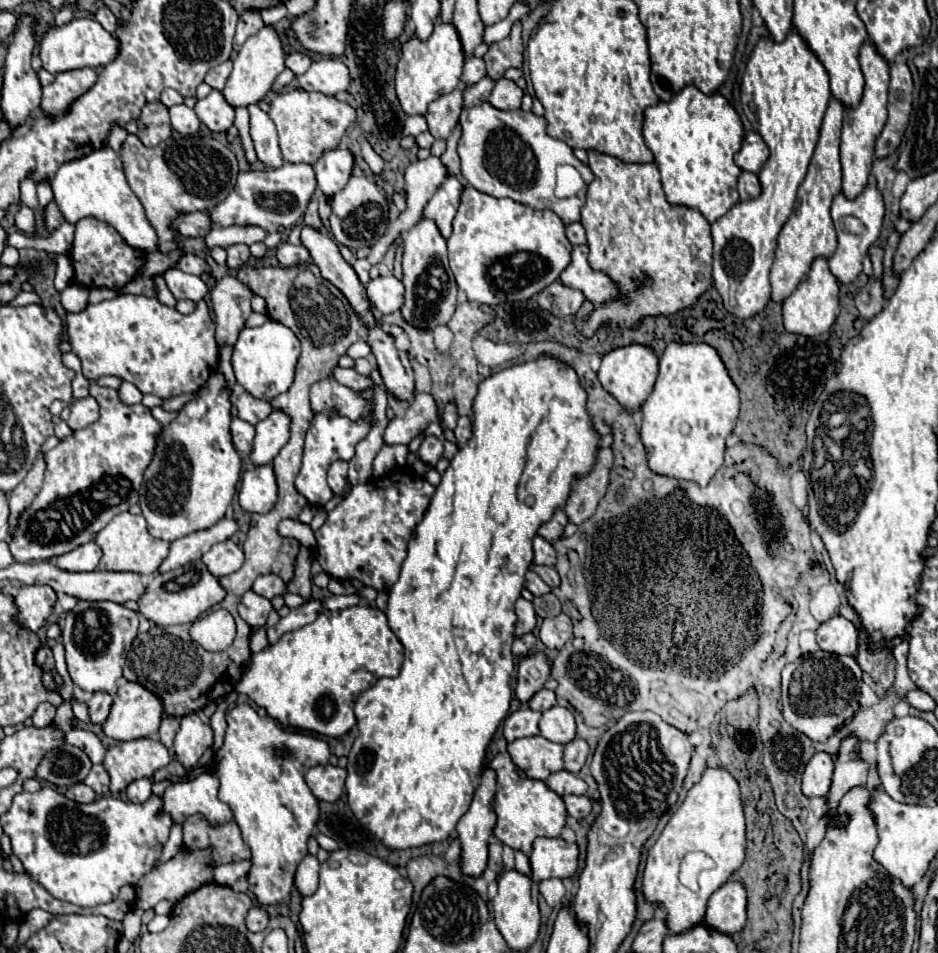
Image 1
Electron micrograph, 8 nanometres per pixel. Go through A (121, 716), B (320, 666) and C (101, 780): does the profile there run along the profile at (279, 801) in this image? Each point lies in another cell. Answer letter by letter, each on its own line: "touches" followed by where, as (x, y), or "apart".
A: apart
B: touches (284, 725)
C: apart

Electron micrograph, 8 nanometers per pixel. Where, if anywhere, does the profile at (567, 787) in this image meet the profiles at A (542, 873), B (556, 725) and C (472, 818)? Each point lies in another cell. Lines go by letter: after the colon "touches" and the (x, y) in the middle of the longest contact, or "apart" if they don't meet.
A: apart
B: apart
C: apart

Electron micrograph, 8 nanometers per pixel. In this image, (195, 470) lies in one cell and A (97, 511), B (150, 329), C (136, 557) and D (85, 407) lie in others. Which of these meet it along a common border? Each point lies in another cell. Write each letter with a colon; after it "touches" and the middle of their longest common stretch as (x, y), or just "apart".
A: touches (149, 463)
B: touches (206, 379)
C: touches (150, 533)
D: apart

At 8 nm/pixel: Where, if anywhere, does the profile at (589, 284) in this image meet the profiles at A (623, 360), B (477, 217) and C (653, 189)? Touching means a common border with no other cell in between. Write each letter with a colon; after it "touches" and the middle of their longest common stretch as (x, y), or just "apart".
A: apart
B: touches (568, 265)
C: touches (607, 275)

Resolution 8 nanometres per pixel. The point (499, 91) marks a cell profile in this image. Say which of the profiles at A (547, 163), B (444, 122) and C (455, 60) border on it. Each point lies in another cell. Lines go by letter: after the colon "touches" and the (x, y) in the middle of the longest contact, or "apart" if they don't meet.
A: touches (501, 109)
B: apart
C: apart

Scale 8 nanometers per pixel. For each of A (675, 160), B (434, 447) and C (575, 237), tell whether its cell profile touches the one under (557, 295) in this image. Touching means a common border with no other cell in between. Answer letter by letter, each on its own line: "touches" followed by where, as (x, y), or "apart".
A: apart
B: apart
C: apart

